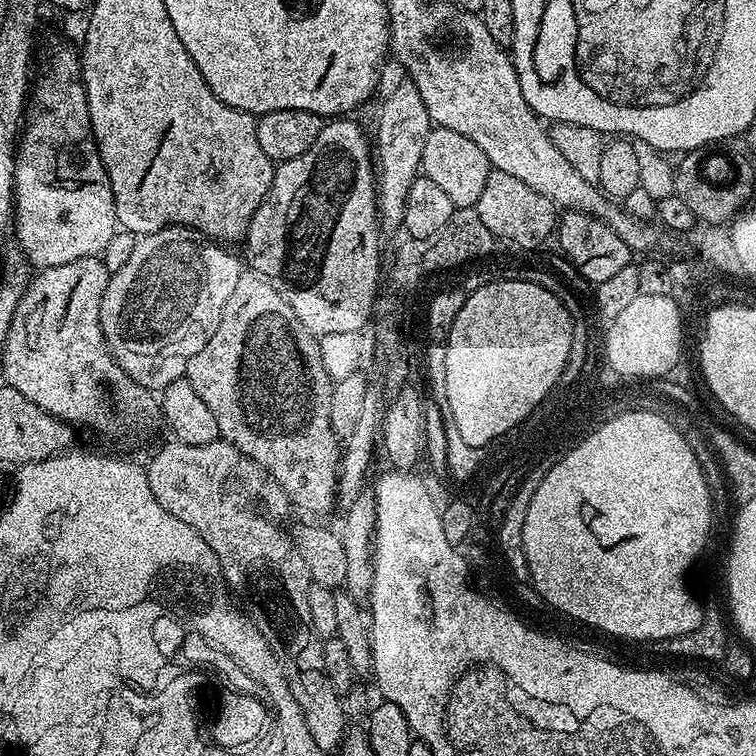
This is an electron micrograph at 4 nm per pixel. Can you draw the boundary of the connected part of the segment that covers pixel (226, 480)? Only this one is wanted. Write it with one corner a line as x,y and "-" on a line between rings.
169,439
167,443
146,464
150,494
158,498
158,506
162,506
162,510
174,514
174,518
182,518
182,522
193,528
202,542
206,542
206,546
214,550
218,566
222,566
224,580
228,583
229,593
242,605
243,611
262,634
262,638
266,638
270,650
274,650
283,668
283,679
288,684
287,695
298,706
302,706
302,718
306,718
306,726
310,726
310,735
314,737
314,742
318,742
318,750
325,754
339,753
340,743
344,740
350,721
344,717
341,693
337,692
324,673
324,641
314,630
314,622
310,622
310,606
306,602
306,594
314,581
304,561
304,553
296,547
289,533
287,536
267,516
267,500
274,493
271,476
222,439
206,442
206,446
186,446
186,442
174,439

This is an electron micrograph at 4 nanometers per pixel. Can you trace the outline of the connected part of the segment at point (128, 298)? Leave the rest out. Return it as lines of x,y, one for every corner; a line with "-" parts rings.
163,228
139,237
126,266
109,275
106,294
102,294
102,334
112,357
130,378
134,378
134,382
149,390
162,390
170,386
170,382
181,379
187,373
188,360
194,358
194,354
198,354
206,342
210,342
210,334
218,330
222,310
226,310
226,302
230,302
230,293
242,271
241,257
224,248
227,247
195,228

